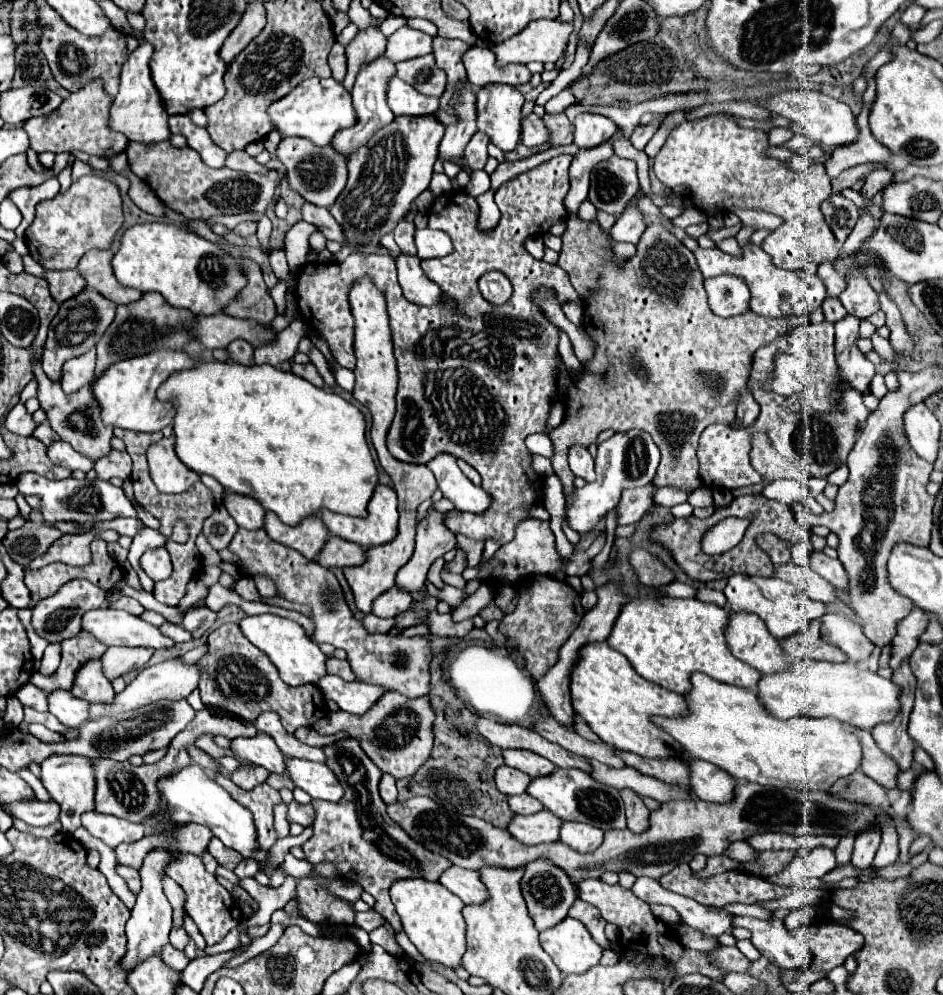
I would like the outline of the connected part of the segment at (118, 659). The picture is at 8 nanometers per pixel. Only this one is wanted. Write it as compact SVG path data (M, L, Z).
M108 648L102 654L102 664L104 664L104 674L108 680L122 676L130 670L142 668L154 654L154 648Z

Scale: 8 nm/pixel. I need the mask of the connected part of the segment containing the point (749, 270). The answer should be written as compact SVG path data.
M750 244L742 250L744 250L742 258L734 258L730 254L724 254L718 248L712 248L712 250L698 248L694 254L696 254L698 266L700 266L704 278L718 276L718 274L742 276L746 280L746 284L750 286L750 292L752 292L750 306L760 316L782 318L792 316L792 314L802 316L811 313L812 310L822 310L826 287L816 274L810 274L808 270L794 270L794 272L792 270L780 270L772 264L772 258L762 248L758 248L754 244Z

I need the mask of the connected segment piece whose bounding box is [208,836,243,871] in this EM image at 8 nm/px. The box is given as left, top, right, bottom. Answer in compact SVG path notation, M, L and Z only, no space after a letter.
M212 836L212 840L208 842L208 851L218 860L220 866L231 871L243 860L243 857L238 852L227 849L216 836Z

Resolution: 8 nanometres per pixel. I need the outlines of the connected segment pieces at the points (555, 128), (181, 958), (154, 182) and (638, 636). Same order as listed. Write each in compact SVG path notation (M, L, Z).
M556 114L556 116L544 116L544 124L548 126L550 132L550 146L561 146L561 144L572 144L572 122L566 118L566 114Z
M170 944L164 946L164 950L162 950L160 956L162 956L162 962L164 962L166 966L174 968L174 970L184 970L186 964L188 964L188 958L184 956L184 952L176 950L176 948L170 946Z
M168 140L154 144L130 142L126 154L134 174L142 178L164 204L184 214L186 218L206 220L218 214L242 214L242 212L262 216L274 198L274 190L280 184L280 176L276 170L270 170L268 174L256 174L256 172L238 172L230 168L210 168L200 160L198 152L194 152L188 146L174 148Z
M638 596L620 610L606 642L614 650L622 652L642 678L656 682L662 688L672 690L676 694L684 694L690 688L690 674L692 672L704 672L704 674L716 678L718 682L734 684L734 686L740 686L740 688L752 688L752 686L758 684L760 672L752 670L748 664L744 664L742 660L732 656L732 652L730 652L730 648L726 646L726 640L724 640L726 622L728 622L728 612L724 608L720 608L716 604L700 602L698 598L666 598L666 596L664 598L648 598L648 596Z

